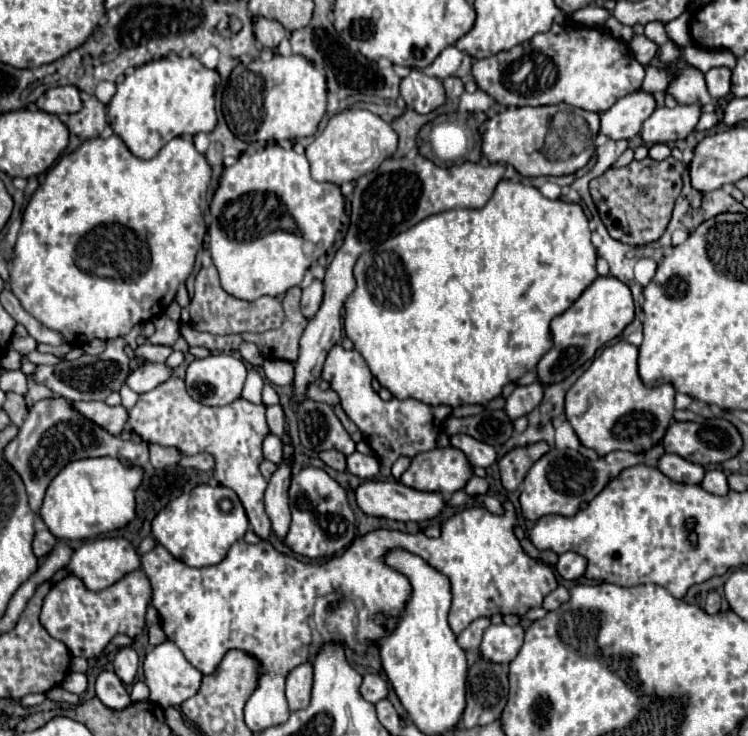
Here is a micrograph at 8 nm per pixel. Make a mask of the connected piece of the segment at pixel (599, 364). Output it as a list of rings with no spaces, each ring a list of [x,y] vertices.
[[[618,341],[608,345],[592,365],[578,377],[566,393],[564,415],[584,447],[594,449],[600,457],[612,451],[646,453],[656,447],[674,415],[674,387],[644,387],[638,377],[638,347]]]

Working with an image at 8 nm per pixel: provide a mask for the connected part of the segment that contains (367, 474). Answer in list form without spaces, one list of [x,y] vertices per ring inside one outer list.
[[[354,451],[348,457],[348,471],[360,479],[372,479],[380,471],[380,463],[374,455],[362,455],[362,453]]]

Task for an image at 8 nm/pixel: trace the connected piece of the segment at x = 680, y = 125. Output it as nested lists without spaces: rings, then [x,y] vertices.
[[[676,105],[676,107],[658,107],[642,125],[640,137],[642,141],[650,147],[656,143],[670,143],[670,141],[678,141],[678,139],[686,139],[686,135],[696,127],[700,119],[700,107],[698,105]]]

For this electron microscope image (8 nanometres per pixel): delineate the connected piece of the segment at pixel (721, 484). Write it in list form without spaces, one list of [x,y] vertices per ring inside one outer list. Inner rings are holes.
[[[710,469],[706,471],[702,483],[700,483],[706,491],[710,493],[716,493],[716,495],[726,495],[728,493],[728,483],[726,483],[726,475],[724,471],[718,471],[718,469]]]

